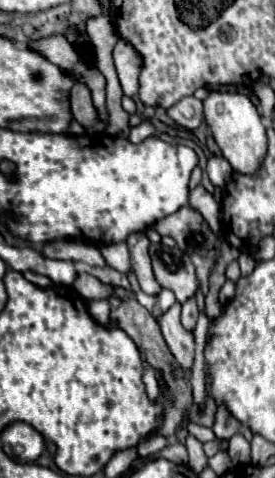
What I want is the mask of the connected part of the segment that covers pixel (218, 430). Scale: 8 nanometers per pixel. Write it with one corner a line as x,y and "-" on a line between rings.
217,407
217,417
213,425
213,433
219,441
229,441
237,431
239,431
239,421
233,419
225,407

